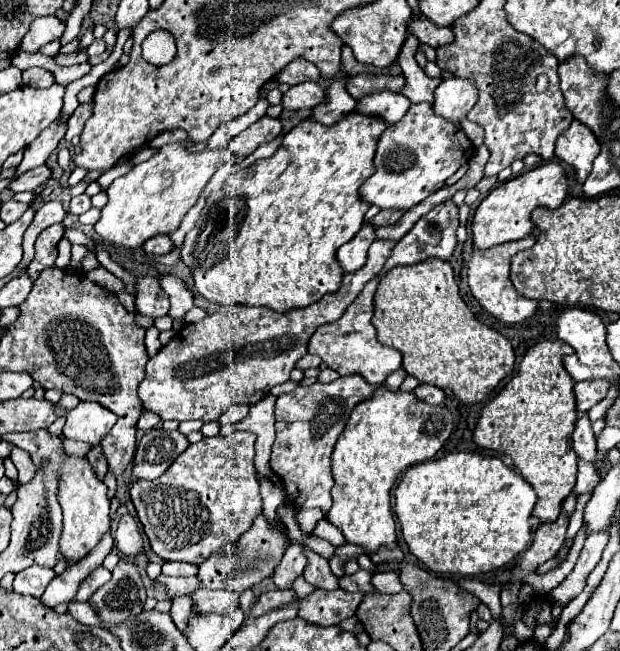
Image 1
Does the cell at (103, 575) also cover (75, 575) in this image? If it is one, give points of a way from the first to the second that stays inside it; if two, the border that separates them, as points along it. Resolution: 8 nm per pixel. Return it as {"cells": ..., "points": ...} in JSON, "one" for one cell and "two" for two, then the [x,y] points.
{"cells":"two","points":[[75,599],[82,582],[96,568],[103,566]]}

